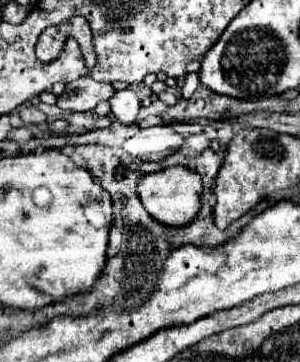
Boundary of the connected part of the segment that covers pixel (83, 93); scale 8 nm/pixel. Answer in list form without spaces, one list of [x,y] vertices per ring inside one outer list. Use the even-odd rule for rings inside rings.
[[[84,76],[76,82],[66,84],[66,90],[58,98],[58,106],[70,112],[92,112],[98,102],[108,100],[114,92],[116,90],[112,88],[112,84],[96,82],[94,78]]]

